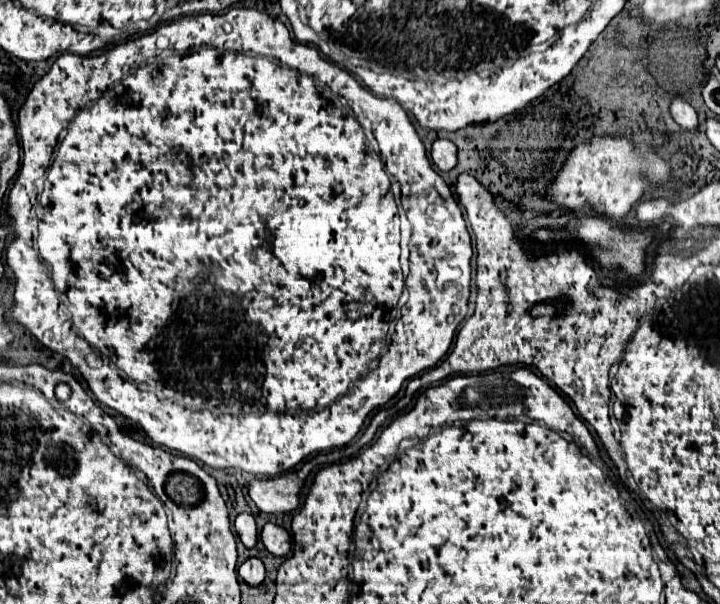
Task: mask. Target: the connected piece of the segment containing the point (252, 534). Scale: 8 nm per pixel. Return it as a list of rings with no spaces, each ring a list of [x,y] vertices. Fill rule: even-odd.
[[[242,512],[242,514],[236,516],[234,526],[236,526],[236,532],[238,532],[242,544],[248,546],[248,548],[252,548],[252,546],[256,544],[256,534],[258,534],[258,530],[256,530],[256,522],[254,522],[254,516],[248,514],[248,512]]]

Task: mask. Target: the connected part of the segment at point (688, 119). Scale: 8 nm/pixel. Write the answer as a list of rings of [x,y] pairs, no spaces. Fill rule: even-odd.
[[[674,96],[670,100],[670,114],[672,118],[686,130],[696,130],[698,128],[698,116],[696,110],[680,96]]]

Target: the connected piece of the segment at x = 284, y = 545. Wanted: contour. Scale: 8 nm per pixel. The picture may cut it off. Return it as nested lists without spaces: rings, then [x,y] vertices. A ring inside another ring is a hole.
[[[266,522],[262,528],[262,542],[266,546],[266,550],[274,556],[284,556],[290,550],[290,534],[284,526],[274,524],[274,522]]]

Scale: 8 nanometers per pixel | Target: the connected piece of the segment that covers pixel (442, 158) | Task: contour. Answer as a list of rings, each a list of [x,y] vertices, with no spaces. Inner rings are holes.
[[[434,140],[430,156],[442,172],[448,172],[456,166],[456,146],[450,140]]]

